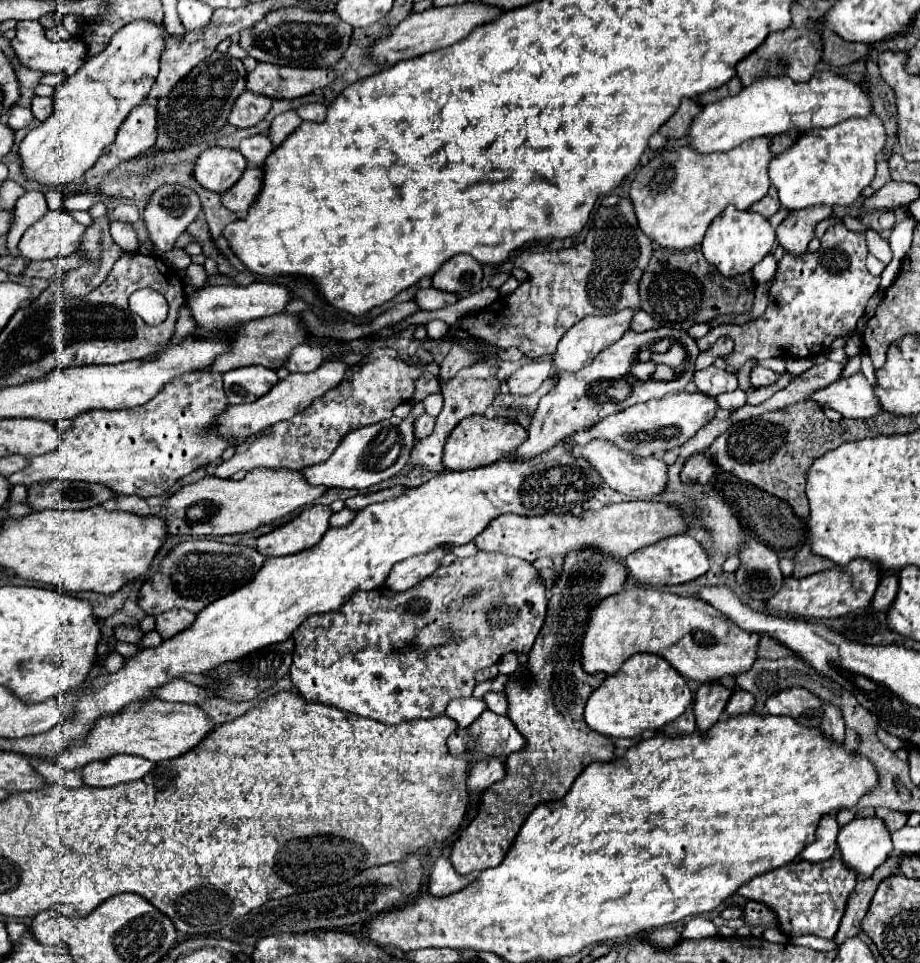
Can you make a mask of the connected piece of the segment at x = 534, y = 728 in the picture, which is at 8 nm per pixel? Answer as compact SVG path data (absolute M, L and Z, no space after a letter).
M568 552L564 558L564 566L554 580L552 596L548 600L546 622L528 654L532 684L524 688L520 682L508 680L508 686L504 688L508 718L526 738L526 748L506 758L506 776L484 792L478 816L452 844L450 862L458 874L482 872L498 866L524 820L538 804L560 800L588 764L610 762L614 758L612 740L590 730L582 716L588 696L606 676L584 672L578 660L580 640L592 608L600 600L622 592L626 582L626 566L620 560L612 560L612 556L600 556L600 552Z

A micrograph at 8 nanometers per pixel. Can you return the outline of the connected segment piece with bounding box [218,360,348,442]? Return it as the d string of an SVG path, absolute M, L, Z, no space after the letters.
M328 360L316 372L310 372L310 374L288 374L284 380L278 380L278 384L272 388L272 392L264 394L260 400L250 402L250 404L230 406L218 418L218 432L224 434L224 436L232 436L238 442L244 442L248 436L252 436L256 432L262 432L264 428L268 428L268 426L272 426L272 424L276 424L280 420L288 420L294 414L298 414L304 408L308 408L308 404L312 404L312 400L316 400L324 392L336 388L344 380L346 370L348 370L348 364L344 364L342 360Z

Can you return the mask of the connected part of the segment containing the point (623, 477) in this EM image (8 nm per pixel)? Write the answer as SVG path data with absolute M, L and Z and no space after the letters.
M590 440L584 446L566 442L566 446L570 446L572 456L584 458L600 474L604 484L608 484L612 490L616 490L620 494L626 494L630 498L652 498L652 496L664 492L664 488L666 488L668 476L666 476L666 462L662 458L632 456L632 454L616 448L616 444L612 444L610 440Z

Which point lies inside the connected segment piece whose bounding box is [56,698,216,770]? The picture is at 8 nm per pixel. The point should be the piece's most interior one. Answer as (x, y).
(156, 730)

